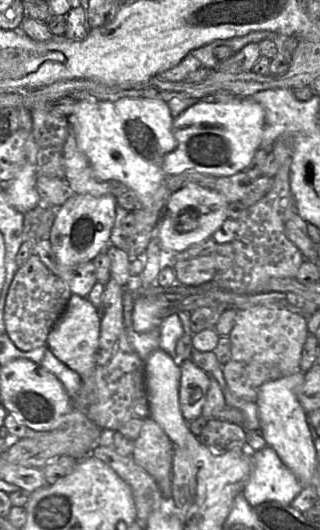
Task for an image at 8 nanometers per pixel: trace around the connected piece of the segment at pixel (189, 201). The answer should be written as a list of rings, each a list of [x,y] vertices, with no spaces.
[[[190,183],[176,190],[168,199],[157,224],[157,241],[165,257],[212,237],[227,217],[228,201],[219,192]]]

